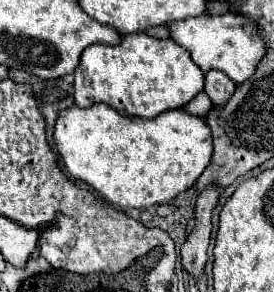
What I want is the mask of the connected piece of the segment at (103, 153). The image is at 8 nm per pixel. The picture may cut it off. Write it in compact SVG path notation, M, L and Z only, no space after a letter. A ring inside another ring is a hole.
M95 103L89 109L71 105L69 109L61 111L53 129L53 143L55 153L59 155L71 179L87 183L101 197L105 197L107 203L121 209L147 209L151 205L171 201L177 193L193 187L197 177L209 165L213 153L211 131L201 117L173 109L169 113L161 113L161 117L155 119L133 119L121 117L111 105L105 103Z

